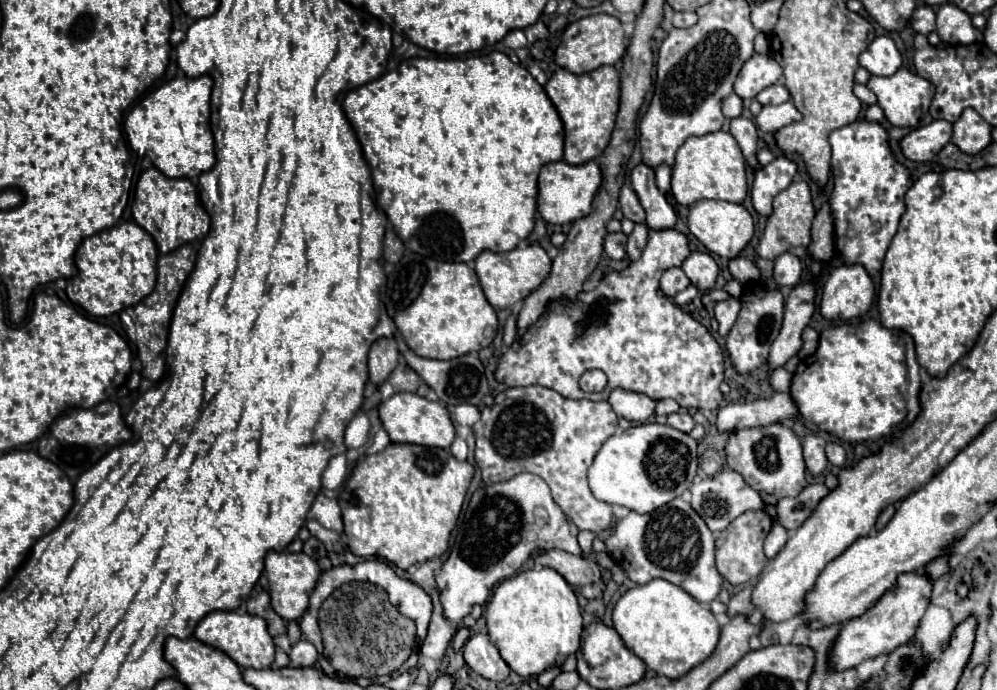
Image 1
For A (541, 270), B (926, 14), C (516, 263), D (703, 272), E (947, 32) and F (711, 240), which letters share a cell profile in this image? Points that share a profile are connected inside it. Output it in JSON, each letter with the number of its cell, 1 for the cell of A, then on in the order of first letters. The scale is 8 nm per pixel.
{"A":1,"B":2,"C":1,"D":3,"E":4,"F":5}

